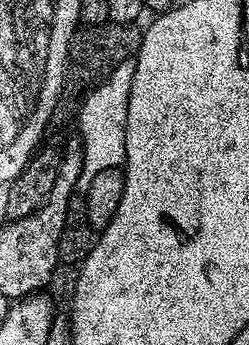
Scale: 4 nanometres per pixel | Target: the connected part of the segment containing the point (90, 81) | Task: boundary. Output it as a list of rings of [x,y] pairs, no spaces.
[[[105,22],[102,26],[87,26],[78,29],[69,42],[69,60],[65,67],[67,85],[57,103],[57,109],[51,119],[52,125],[61,126],[64,122],[71,123],[78,113],[79,103],[86,93],[103,84],[123,60],[134,57],[141,47],[140,29],[133,24]]]

